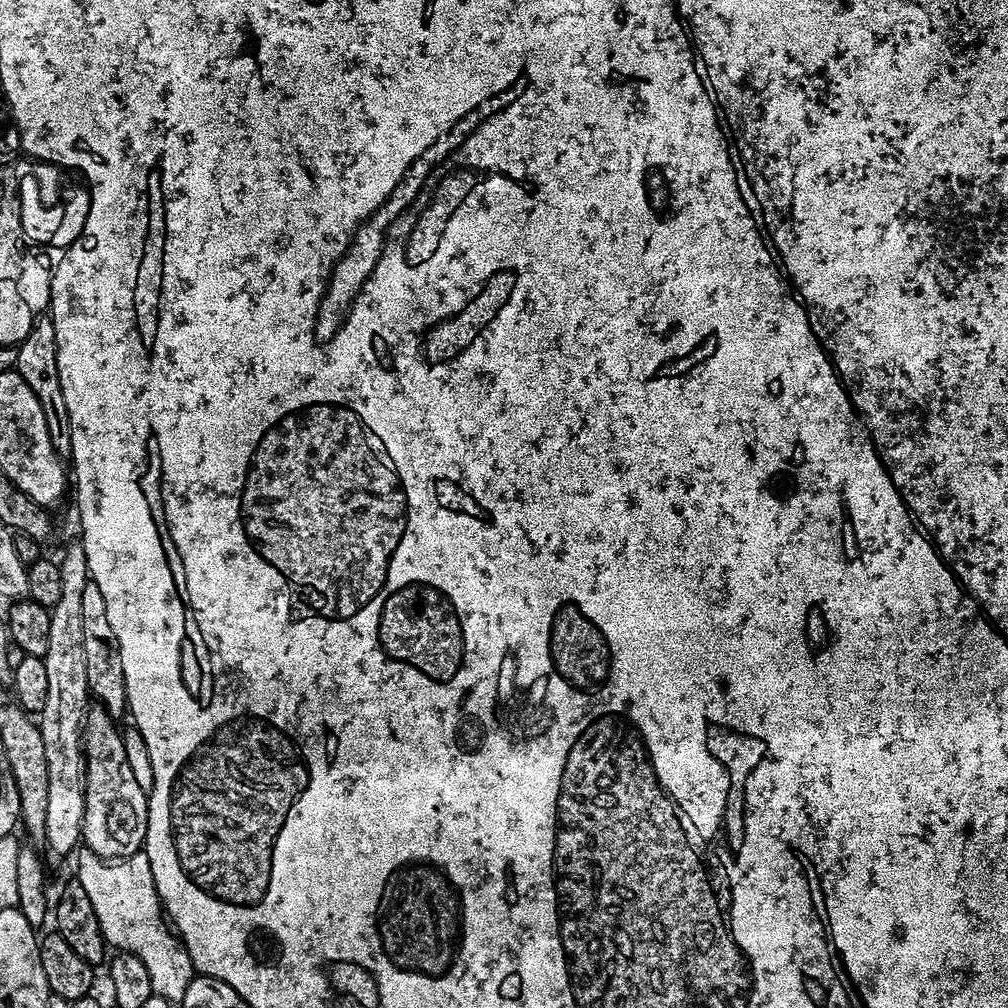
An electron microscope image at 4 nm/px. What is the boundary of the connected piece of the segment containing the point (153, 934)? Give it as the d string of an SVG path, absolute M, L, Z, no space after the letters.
M80 846L74 856L77 859L74 879L80 883L82 890L86 890L94 906L94 914L98 914L98 926L104 935L105 945L112 950L134 954L134 958L139 958L146 965L153 996L183 1001L186 986L190 986L194 975L192 959L166 923L166 913L154 886L154 874L147 854L141 850L113 862L96 856L86 846Z

